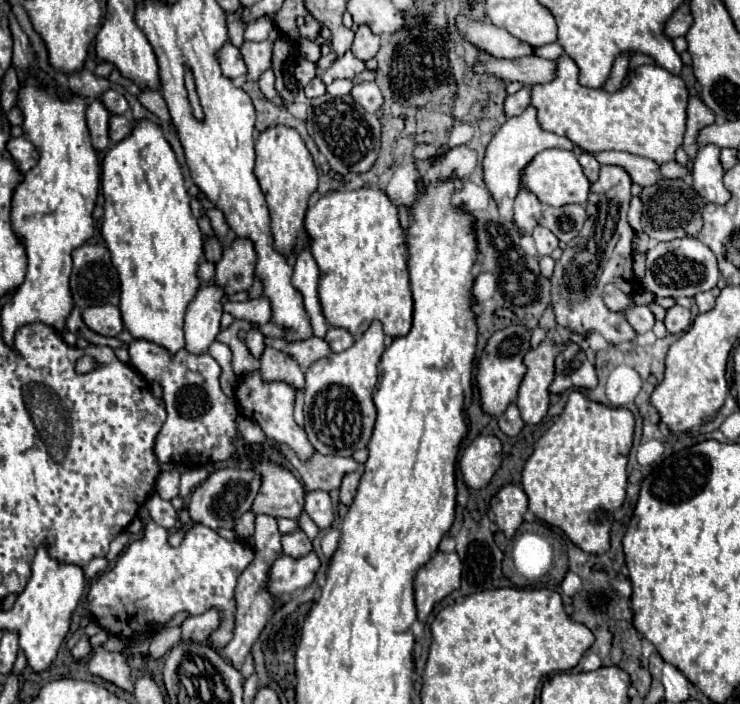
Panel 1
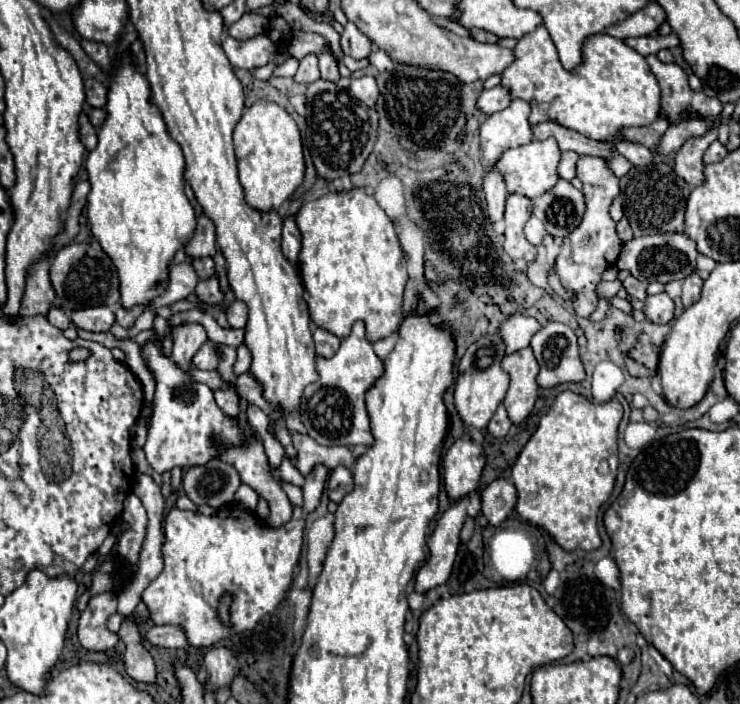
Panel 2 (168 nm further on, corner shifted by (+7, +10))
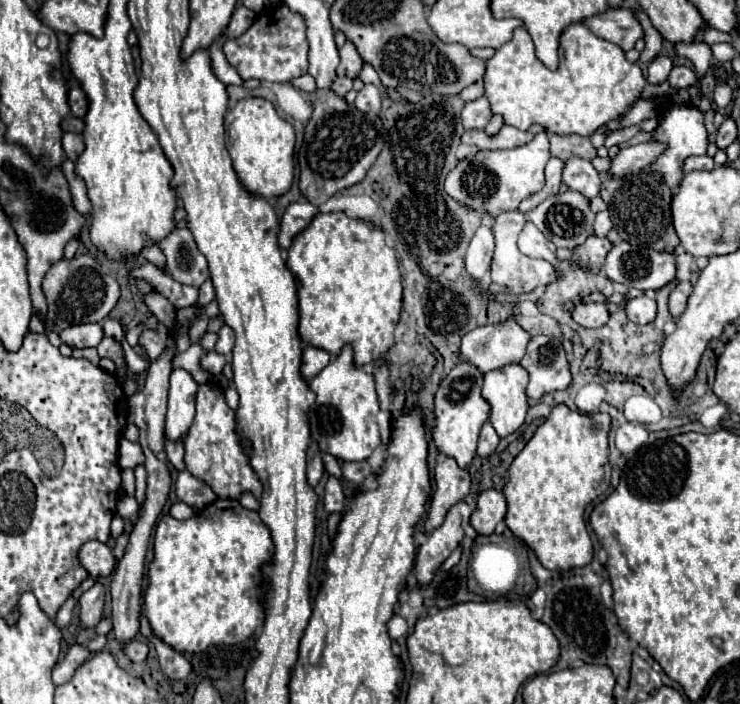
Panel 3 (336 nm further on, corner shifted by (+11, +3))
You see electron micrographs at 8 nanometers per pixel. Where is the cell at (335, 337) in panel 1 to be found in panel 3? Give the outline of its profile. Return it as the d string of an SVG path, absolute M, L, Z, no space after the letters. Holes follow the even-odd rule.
M307 345L303 349L303 365L301 365L301 373L303 373L305 381L311 381L329 361L331 361L331 355L327 351Z

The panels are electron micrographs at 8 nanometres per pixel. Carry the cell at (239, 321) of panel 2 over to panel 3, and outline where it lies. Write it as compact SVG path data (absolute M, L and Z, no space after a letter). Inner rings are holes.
M223 325L221 331L219 331L219 341L215 345L215 351L217 353L223 353L223 355L229 355L231 349L233 349L233 343L235 343L235 333L229 325Z

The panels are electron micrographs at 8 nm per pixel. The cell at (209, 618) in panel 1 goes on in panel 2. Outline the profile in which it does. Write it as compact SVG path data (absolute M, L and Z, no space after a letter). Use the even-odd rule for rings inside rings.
M151 626L147 632L147 642L161 648L185 648L187 638L179 626Z

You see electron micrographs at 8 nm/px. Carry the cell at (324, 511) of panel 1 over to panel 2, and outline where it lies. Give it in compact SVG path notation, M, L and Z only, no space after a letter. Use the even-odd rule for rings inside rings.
M315 466L307 476L305 476L305 486L303 486L303 510L313 512L319 506L319 498L325 488L329 468L327 466Z

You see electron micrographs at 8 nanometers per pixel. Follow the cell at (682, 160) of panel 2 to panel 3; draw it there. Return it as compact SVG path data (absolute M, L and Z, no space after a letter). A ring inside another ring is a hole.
M661 105L659 107L659 113L661 113L661 123L655 129L655 139L665 141L667 143L667 149L651 165L651 169L659 171L663 175L663 179L665 179L665 183L673 191L677 191L677 187L681 185L681 179L683 179L683 163L685 163L685 159L691 157L691 155L707 153L707 147L709 147L707 129L703 125L703 113L697 107L693 107L693 105Z

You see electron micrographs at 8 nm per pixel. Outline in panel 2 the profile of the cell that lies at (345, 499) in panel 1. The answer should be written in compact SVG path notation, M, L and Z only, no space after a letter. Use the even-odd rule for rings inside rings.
M345 466L333 468L327 482L329 498L339 504L345 498L345 494L349 494L349 490L353 490L353 474Z

